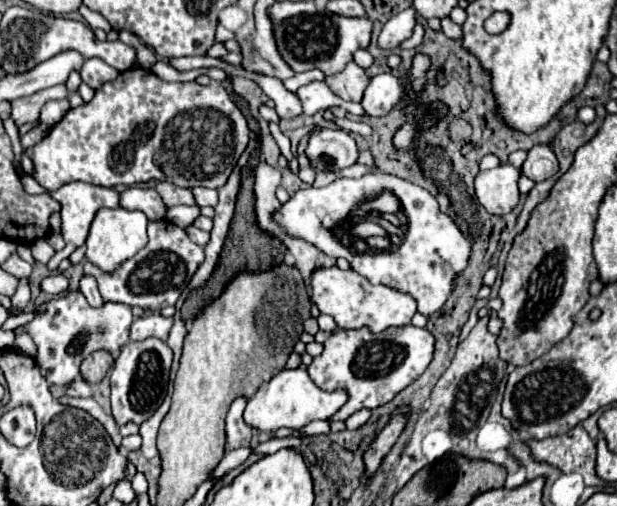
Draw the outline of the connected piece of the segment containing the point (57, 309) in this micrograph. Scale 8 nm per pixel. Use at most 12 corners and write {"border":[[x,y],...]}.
{"border":[[80,291],[40,307],[24,331],[48,383],[66,387],[94,351],[120,353],[132,307]]}

